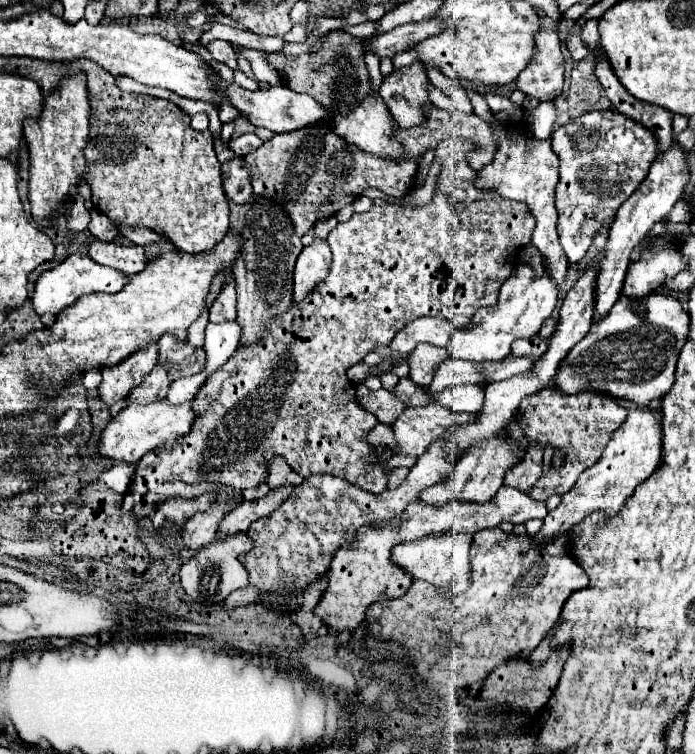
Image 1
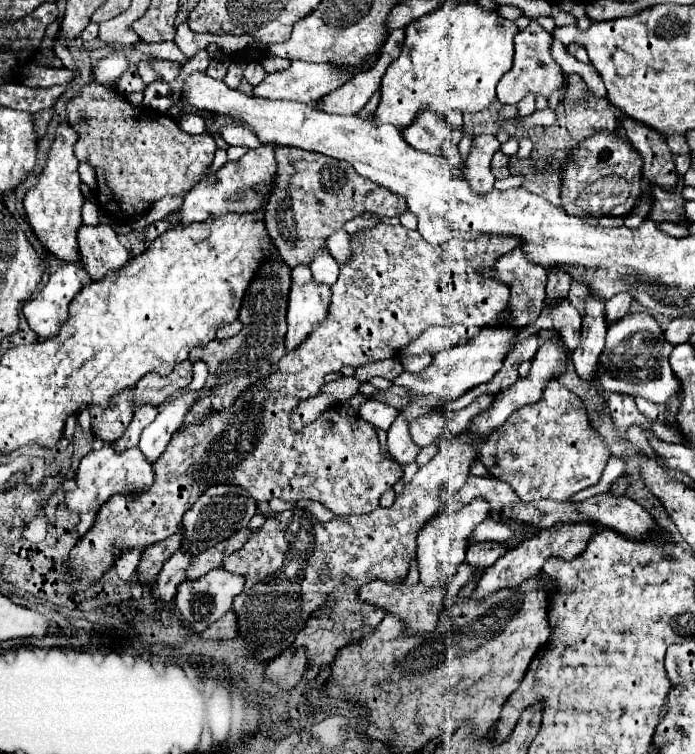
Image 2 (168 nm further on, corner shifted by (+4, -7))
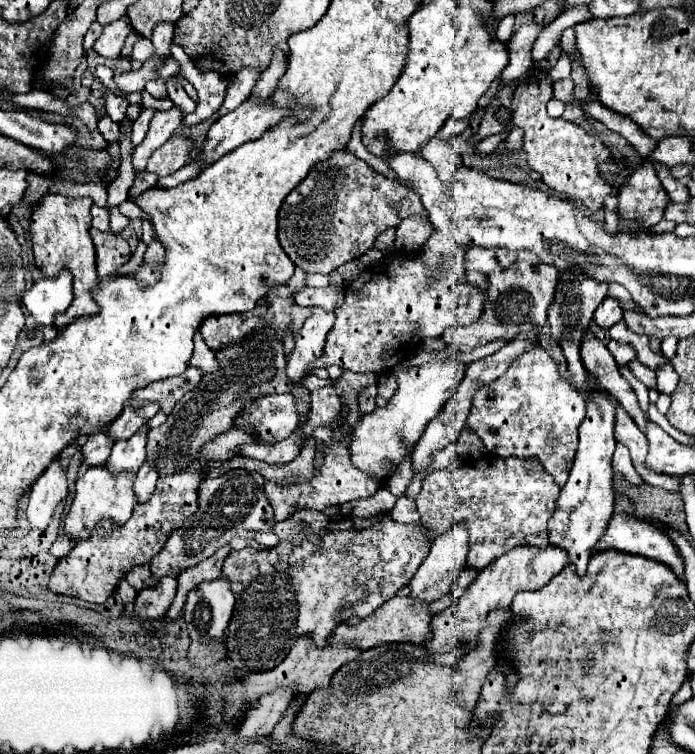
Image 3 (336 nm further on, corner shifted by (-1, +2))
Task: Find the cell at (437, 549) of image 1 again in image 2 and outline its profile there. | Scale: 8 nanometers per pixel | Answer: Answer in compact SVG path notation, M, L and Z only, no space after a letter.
M370 581L370 583L366 583L358 589L360 601L364 601L368 605L374 605L374 607L382 607L386 613L392 613L398 619L402 619L406 623L406 633L408 635L422 635L422 633L430 633L430 631L436 629L444 595L446 595L446 587L426 589L422 583L416 583L414 587L408 587L404 581L394 585L394 587L386 581Z

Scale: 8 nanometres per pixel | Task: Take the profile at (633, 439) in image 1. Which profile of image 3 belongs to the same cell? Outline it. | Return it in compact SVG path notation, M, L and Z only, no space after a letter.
M551 544L545 546L545 548L519 546L519 548L513 548L511 552L499 556L493 564L489 564L487 568L483 568L483 572L479 572L477 580L465 590L465 594L459 600L455 600L441 614L433 616L431 630L433 630L435 638L431 638L425 644L425 648L435 654L433 660L437 664L455 666L459 648L451 648L451 646L457 640L461 640L461 642L467 642L467 646L473 648L475 646L475 636L479 634L479 628L483 628L487 612L491 612L495 608L507 608L511 604L511 600L515 598L515 594L521 592L521 590L537 590L537 588L545 586L567 564L569 564L569 554L563 548L551 546Z

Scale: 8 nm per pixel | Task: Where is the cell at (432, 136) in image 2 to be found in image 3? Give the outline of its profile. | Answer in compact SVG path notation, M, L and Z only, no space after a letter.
M437 136L429 138L429 140L421 146L421 154L425 156L425 160L429 160L431 164L435 164L435 168L439 170L439 178L445 180L445 184L447 184L447 180L451 180L451 172L455 172L455 166L461 164L461 156L455 152L451 140L441 140L441 138L437 138Z

